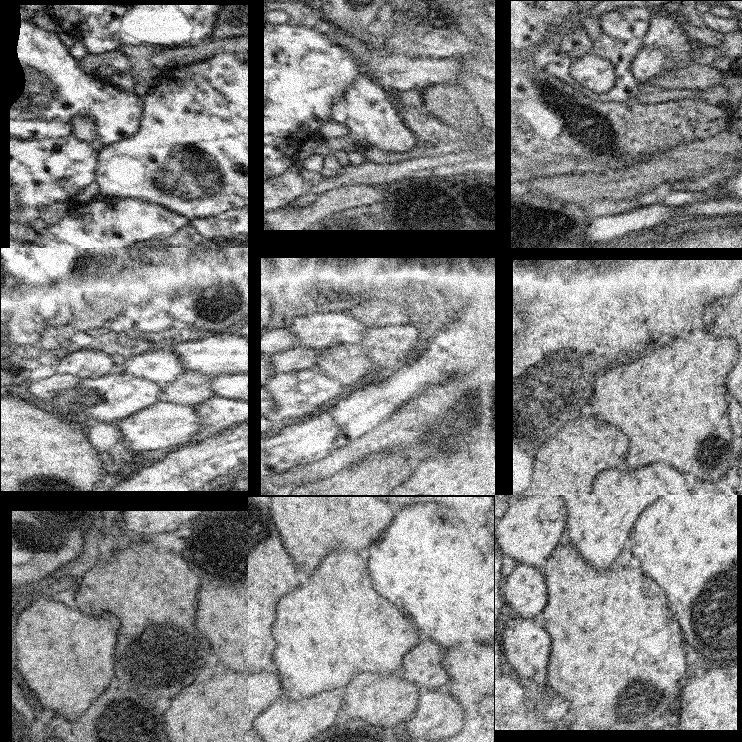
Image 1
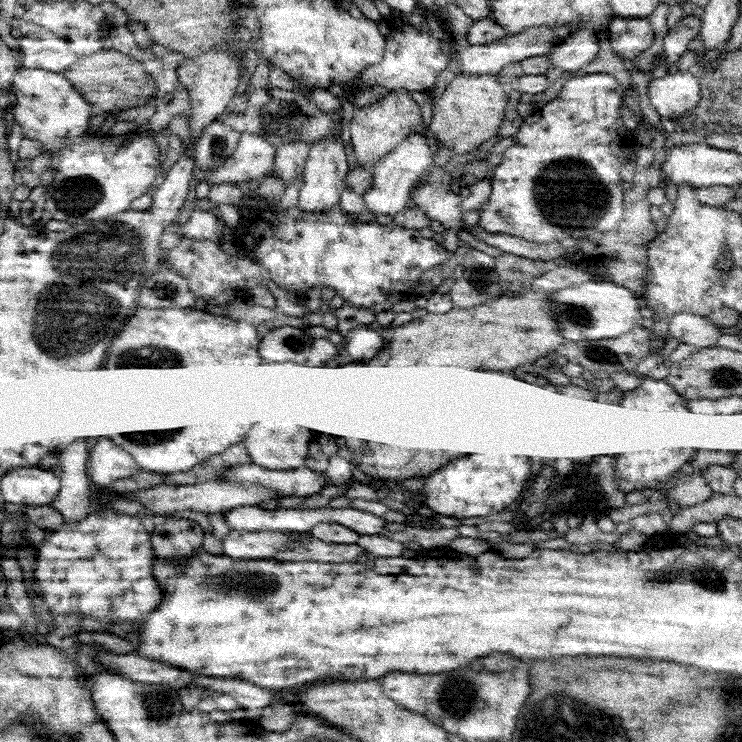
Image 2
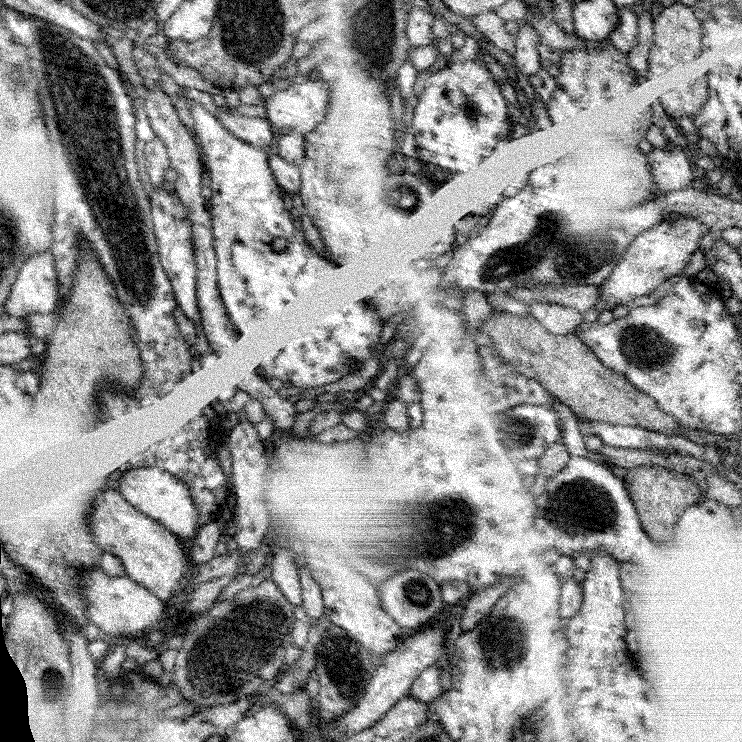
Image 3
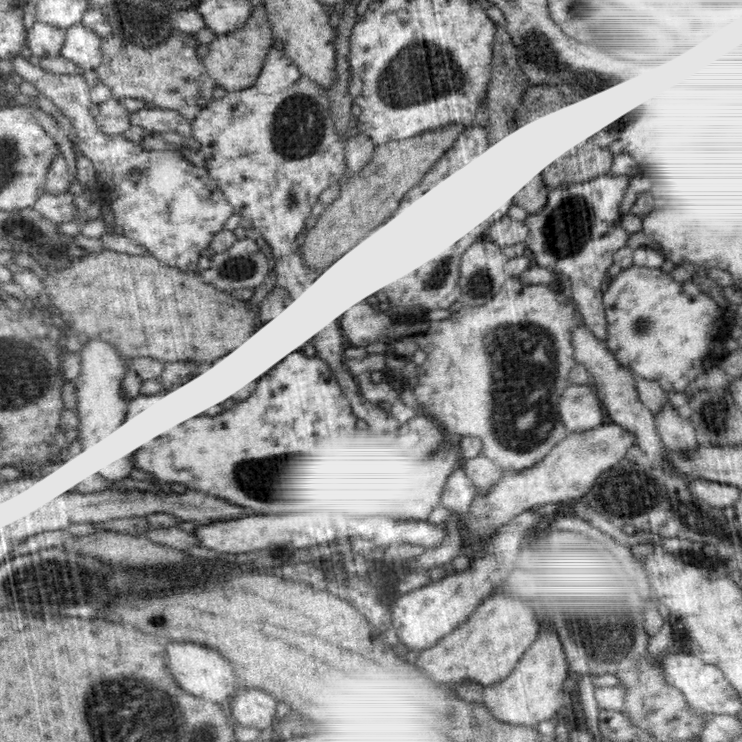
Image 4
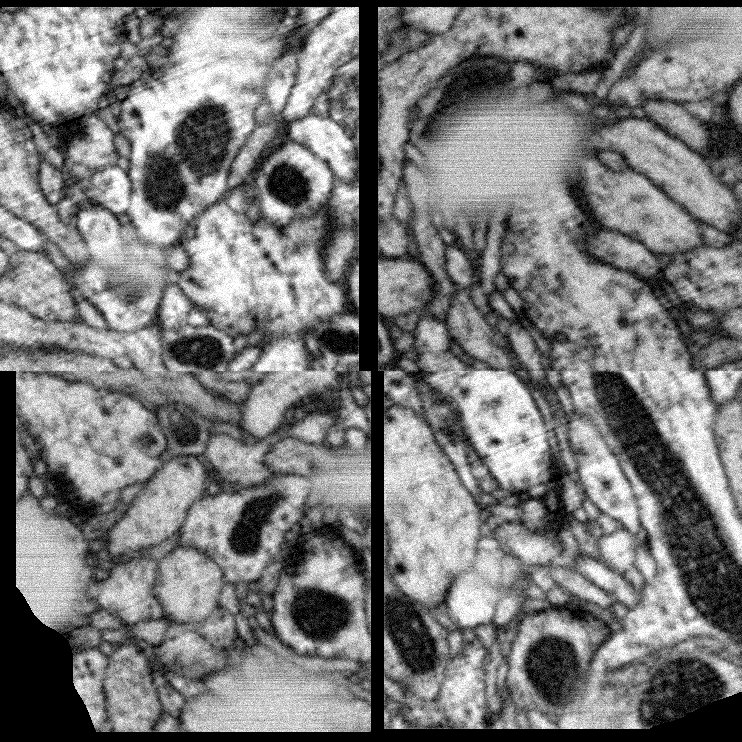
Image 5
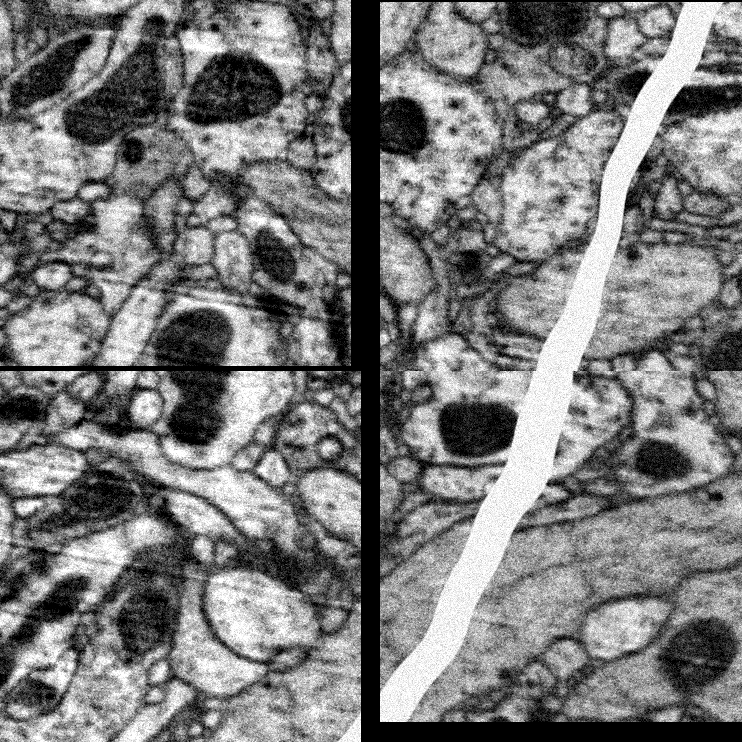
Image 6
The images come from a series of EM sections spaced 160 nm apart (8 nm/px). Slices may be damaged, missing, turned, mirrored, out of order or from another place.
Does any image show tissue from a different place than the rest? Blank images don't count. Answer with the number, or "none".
1

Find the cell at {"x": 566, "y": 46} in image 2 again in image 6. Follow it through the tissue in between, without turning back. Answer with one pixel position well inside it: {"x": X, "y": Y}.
{"x": 623, "y": 37}

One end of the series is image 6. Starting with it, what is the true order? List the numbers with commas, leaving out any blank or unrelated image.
6, 4, 3, 5, 2

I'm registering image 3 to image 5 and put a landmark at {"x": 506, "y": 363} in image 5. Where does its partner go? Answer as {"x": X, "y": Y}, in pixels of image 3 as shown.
{"x": 251, "y": 383}

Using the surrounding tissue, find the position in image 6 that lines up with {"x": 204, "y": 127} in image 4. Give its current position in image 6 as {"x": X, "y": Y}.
{"x": 495, "y": 118}

